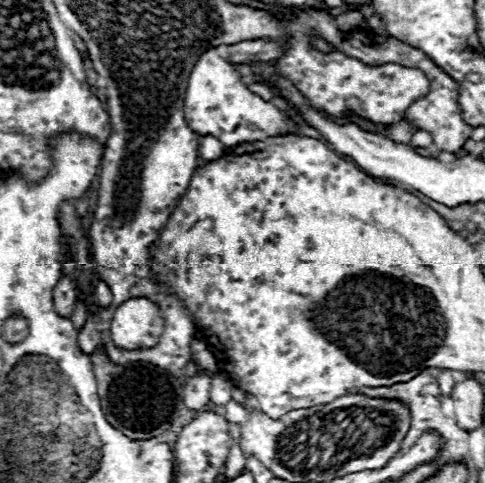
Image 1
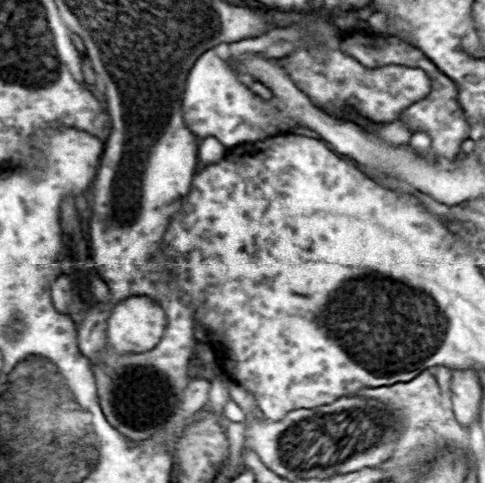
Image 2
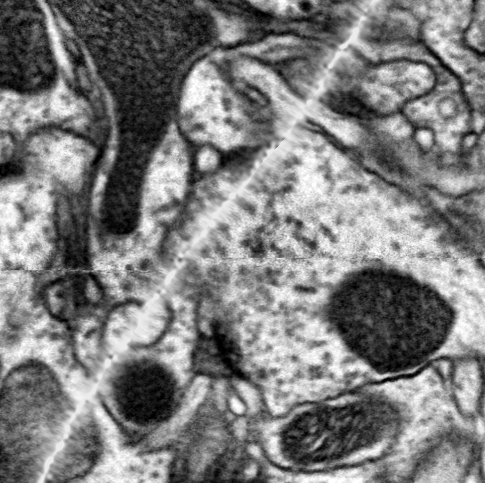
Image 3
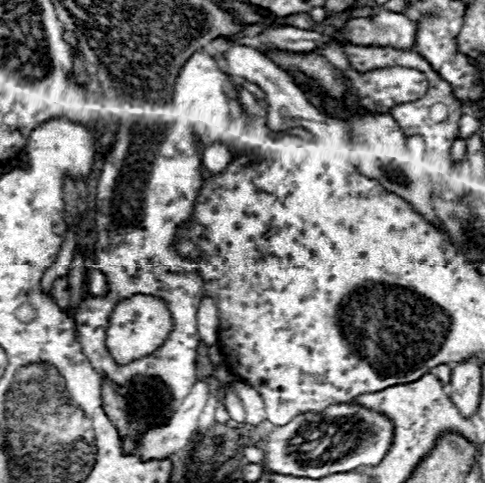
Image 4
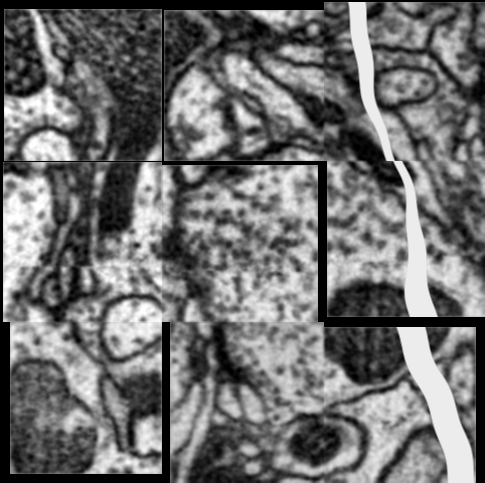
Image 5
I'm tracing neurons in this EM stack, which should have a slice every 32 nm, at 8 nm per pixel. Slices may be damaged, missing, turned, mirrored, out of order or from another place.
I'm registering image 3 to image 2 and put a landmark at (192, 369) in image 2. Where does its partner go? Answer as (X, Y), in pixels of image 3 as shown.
(196, 363)

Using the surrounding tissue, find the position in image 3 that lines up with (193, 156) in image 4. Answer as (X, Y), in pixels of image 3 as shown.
(185, 161)

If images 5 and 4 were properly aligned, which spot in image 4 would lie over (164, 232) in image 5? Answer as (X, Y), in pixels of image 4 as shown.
(185, 226)

